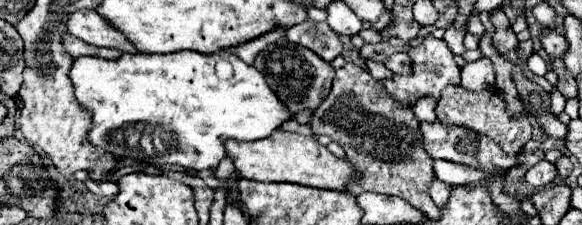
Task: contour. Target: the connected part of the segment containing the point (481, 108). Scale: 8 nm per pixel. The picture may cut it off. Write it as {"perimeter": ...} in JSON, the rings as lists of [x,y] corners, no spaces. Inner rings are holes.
{"perimeter":[[[450,85],[442,91],[442,97],[436,107],[436,115],[438,115],[440,123],[444,123],[446,127],[458,125],[458,127],[466,127],[466,129],[484,133],[486,137],[496,141],[508,155],[518,155],[522,151],[522,147],[532,139],[532,125],[530,125],[528,115],[526,113],[520,113],[518,117],[508,115],[506,101],[502,99],[498,89],[468,91],[464,87]]]}

